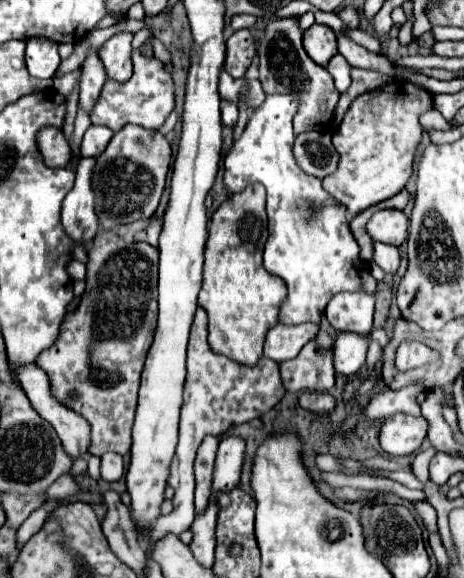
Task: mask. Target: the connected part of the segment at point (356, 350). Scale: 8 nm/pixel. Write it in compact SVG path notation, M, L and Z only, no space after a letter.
M339 332L333 344L335 370L339 374L355 374L365 364L367 358L367 336L357 336L351 332Z

